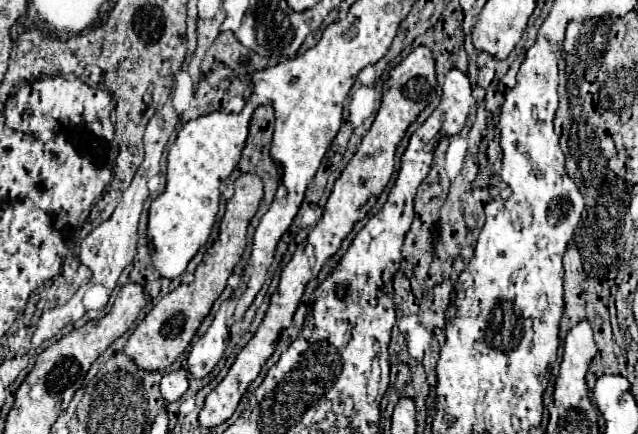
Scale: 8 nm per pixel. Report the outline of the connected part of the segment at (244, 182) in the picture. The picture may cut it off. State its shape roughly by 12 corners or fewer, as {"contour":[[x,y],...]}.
{"contour":[[244,174],[220,236],[146,314],[124,352],[164,372],[190,344],[246,248],[262,180]]}

